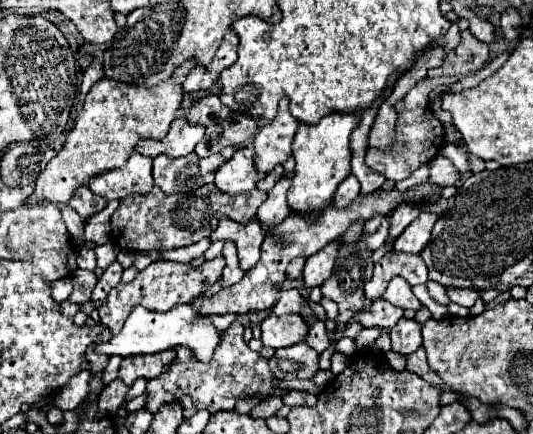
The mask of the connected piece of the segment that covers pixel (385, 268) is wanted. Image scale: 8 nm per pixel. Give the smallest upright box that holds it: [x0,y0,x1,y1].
[365,252,427,300]

